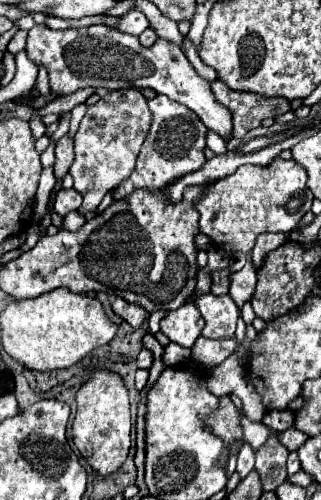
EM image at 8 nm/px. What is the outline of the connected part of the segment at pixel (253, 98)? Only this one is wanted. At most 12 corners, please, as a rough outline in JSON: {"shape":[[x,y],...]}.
{"shape":[[212,84],[232,112],[234,136],[290,110],[290,100]]}

